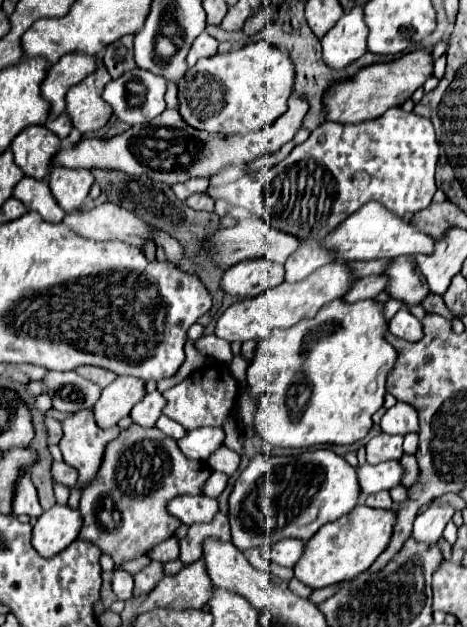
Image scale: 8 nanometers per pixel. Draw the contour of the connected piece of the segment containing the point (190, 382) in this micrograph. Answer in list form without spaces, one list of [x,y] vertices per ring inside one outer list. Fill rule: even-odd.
[[[213,363],[203,365],[195,371],[195,377],[187,377],[179,385],[163,391],[163,397],[167,399],[167,405],[163,413],[171,419],[175,419],[185,429],[199,429],[199,427],[219,427],[223,429],[233,409],[235,402],[239,403],[239,385],[235,377],[231,375],[229,367],[225,363]]]

